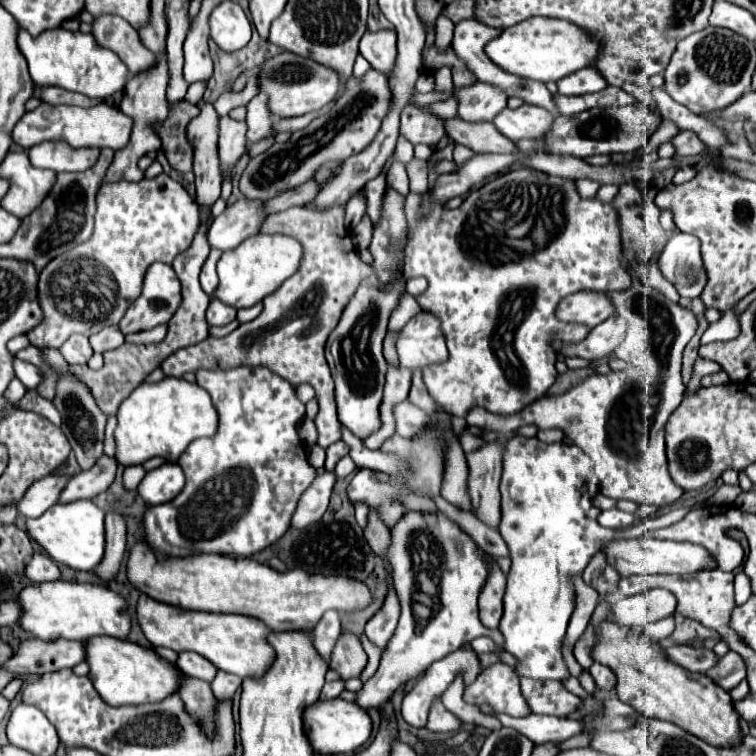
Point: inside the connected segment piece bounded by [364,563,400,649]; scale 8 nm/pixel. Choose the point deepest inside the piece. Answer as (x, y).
(379, 629)

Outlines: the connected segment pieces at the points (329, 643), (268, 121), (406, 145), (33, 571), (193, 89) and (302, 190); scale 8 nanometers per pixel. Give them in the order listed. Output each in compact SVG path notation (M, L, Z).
M330 609L324 613L322 621L314 627L314 647L328 661L336 637L340 637L340 613Z
M258 93L248 105L246 105L246 123L248 123L248 143L256 143L272 133L274 115L266 107L266 95Z
M400 135L400 139L398 139L398 145L396 145L396 153L394 153L394 157L396 157L398 161L402 161L404 165L414 157L414 145L412 145L406 137L402 137L402 135Z
M34 553L34 557L28 561L26 567L26 577L34 583L42 583L42 581L58 581L60 579L60 569L58 565L42 553Z
M196 81L196 83L192 83L192 85L188 87L186 99L188 99L190 103L198 105L198 103L200 103L200 99L202 99L202 95L204 95L204 89L206 89L206 81Z
M310 179L290 191L284 191L280 193L278 197L266 201L266 213L278 213L282 209L288 209L288 207L294 207L294 205L306 205L310 201L314 201L314 197L318 195L318 191L322 189L322 185L316 181L316 179Z

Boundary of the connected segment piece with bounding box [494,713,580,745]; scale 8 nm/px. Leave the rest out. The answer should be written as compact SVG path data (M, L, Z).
M495 714L500 719L502 725L518 729L522 735L532 739L536 745L540 743L562 743L566 741L572 733L578 733L580 721L574 717L552 717L552 715L526 715L522 719L514 719L505 714Z

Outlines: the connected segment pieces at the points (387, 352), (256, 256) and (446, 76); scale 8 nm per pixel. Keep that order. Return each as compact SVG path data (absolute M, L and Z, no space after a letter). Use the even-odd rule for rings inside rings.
M386 337L386 339L384 339L384 357L386 357L386 361L388 361L388 363L392 363L392 365L396 365L396 363L398 363L396 343L394 343L394 339L392 339L392 337Z
M256 233L248 239L244 239L236 249L230 249L222 253L218 261L218 277L220 285L216 289L216 295L226 305L236 305L236 309L252 307L270 293L274 293L290 275L294 275L302 261L302 245L288 235L268 235L268 233Z
M440 67L438 73L434 75L434 91L436 93L454 93L454 85L452 85L452 73L448 67Z

